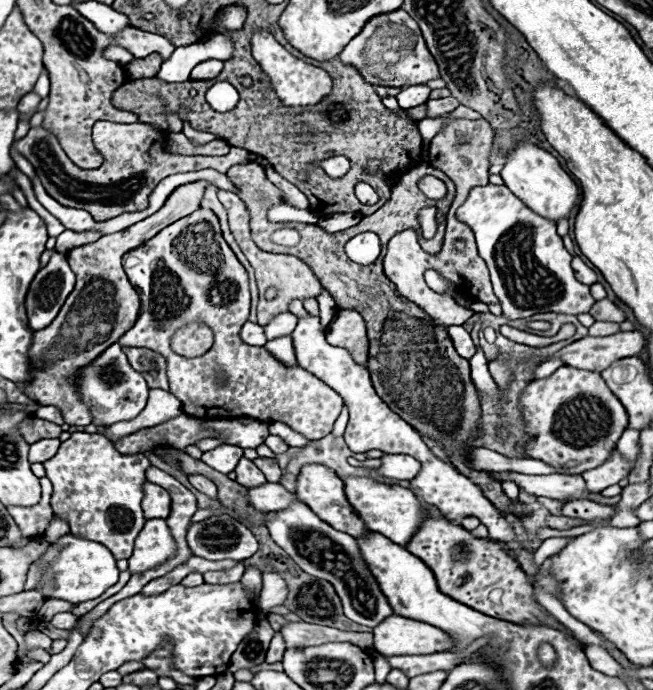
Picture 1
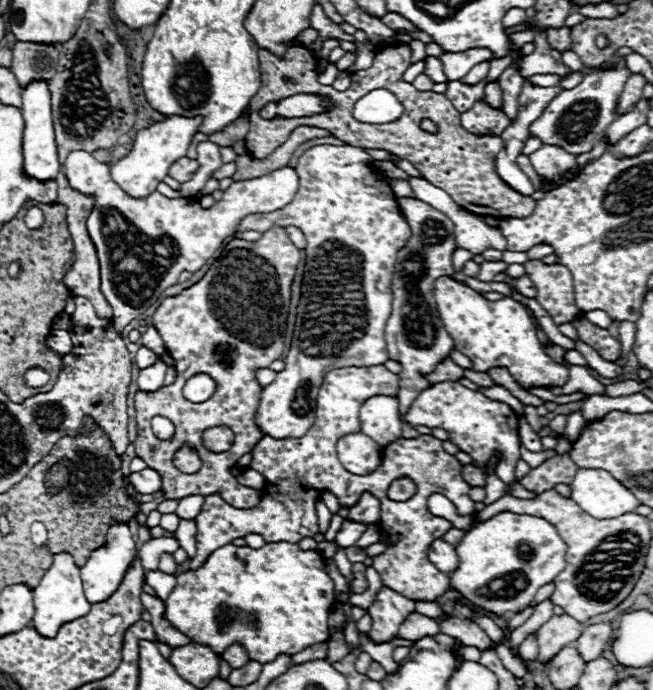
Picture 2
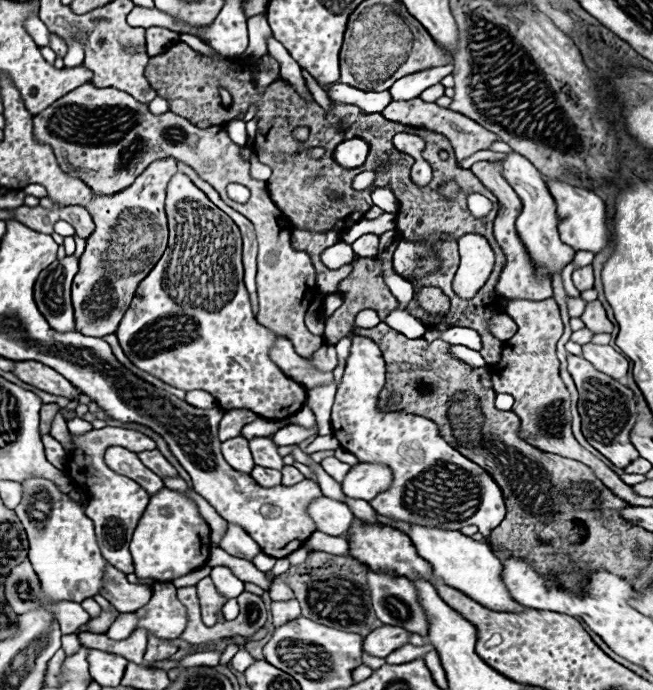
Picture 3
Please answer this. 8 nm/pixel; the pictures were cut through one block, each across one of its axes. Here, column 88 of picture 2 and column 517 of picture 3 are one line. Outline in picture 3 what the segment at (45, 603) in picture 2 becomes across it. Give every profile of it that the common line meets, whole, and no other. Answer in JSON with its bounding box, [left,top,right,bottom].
[408,524,524,612]

